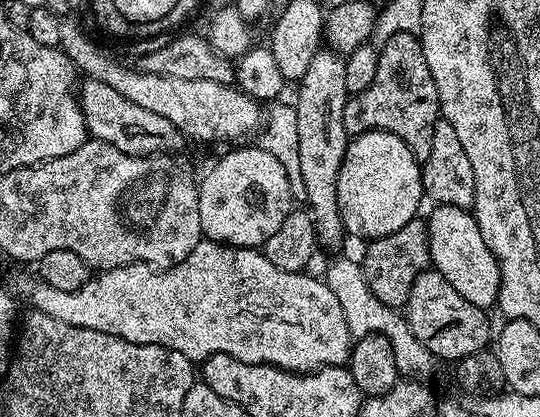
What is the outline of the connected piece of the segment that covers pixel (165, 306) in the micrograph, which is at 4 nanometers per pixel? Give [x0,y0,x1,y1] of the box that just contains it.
[20,239,354,371]

